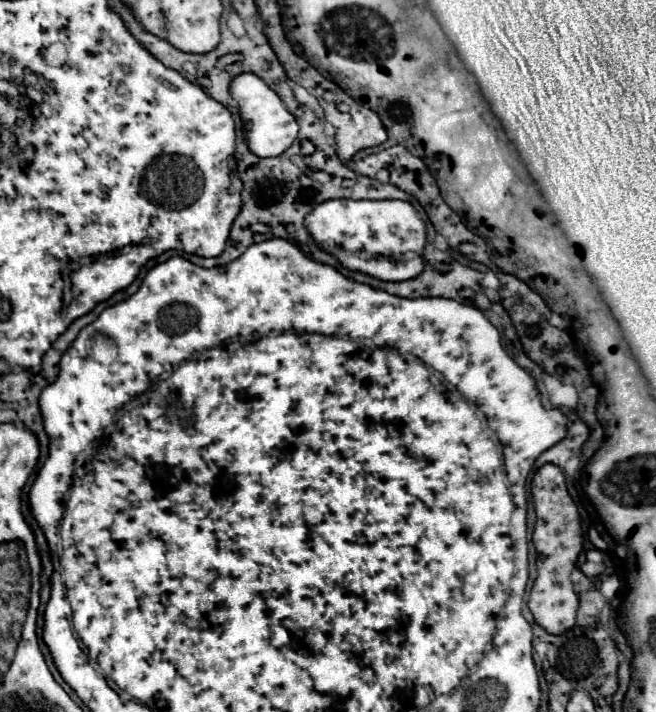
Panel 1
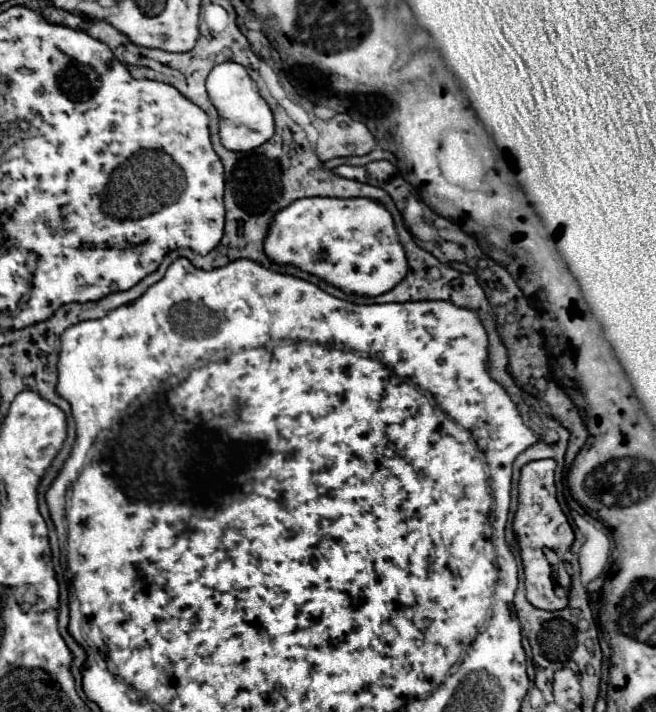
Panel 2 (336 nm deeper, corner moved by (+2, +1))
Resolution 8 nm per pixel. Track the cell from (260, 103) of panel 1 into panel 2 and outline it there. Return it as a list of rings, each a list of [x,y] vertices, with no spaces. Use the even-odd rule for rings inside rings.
[[[235,62],[217,64],[207,76],[207,92],[215,108],[219,110],[219,136],[227,150],[249,152],[265,144],[275,134],[273,112],[261,98],[255,82],[249,78],[247,70]]]

